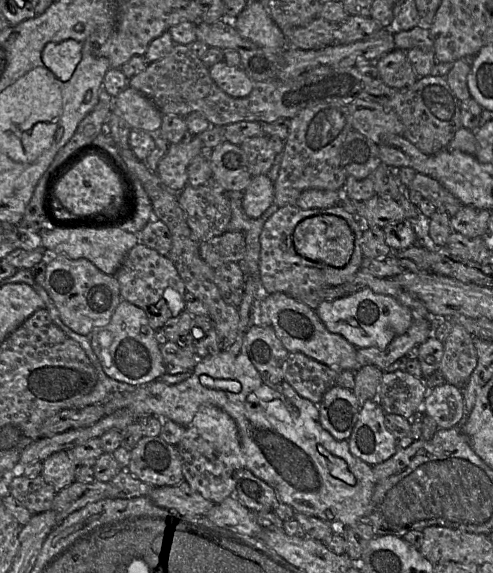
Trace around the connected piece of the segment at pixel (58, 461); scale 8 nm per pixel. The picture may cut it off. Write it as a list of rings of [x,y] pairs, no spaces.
[[[69,450],[59,451],[42,462],[40,476],[58,492],[75,481],[76,467]]]

